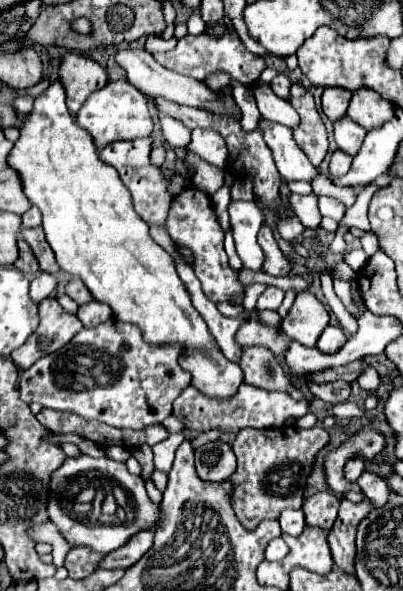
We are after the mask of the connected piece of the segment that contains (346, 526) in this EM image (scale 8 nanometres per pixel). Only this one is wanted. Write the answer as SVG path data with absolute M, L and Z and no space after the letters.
M365 497L361 503L351 503L347 499L341 501L337 521L329 531L329 547L333 553L333 561L339 571L355 575L355 533L359 521L373 509L373 503Z

